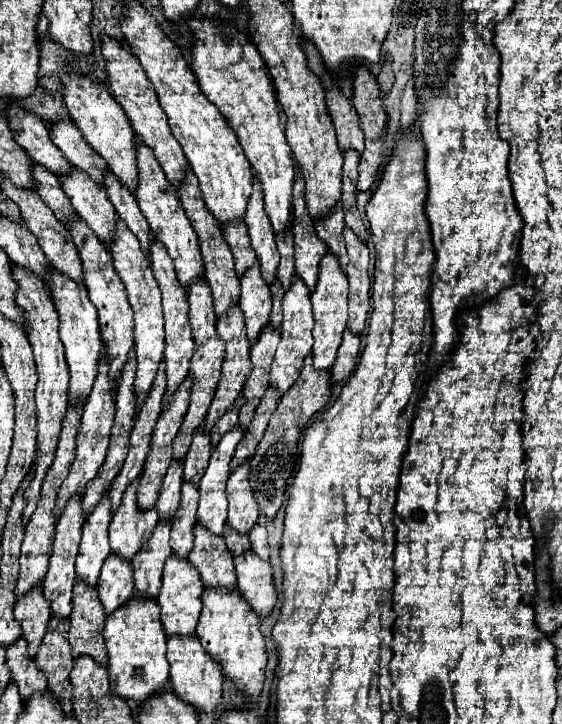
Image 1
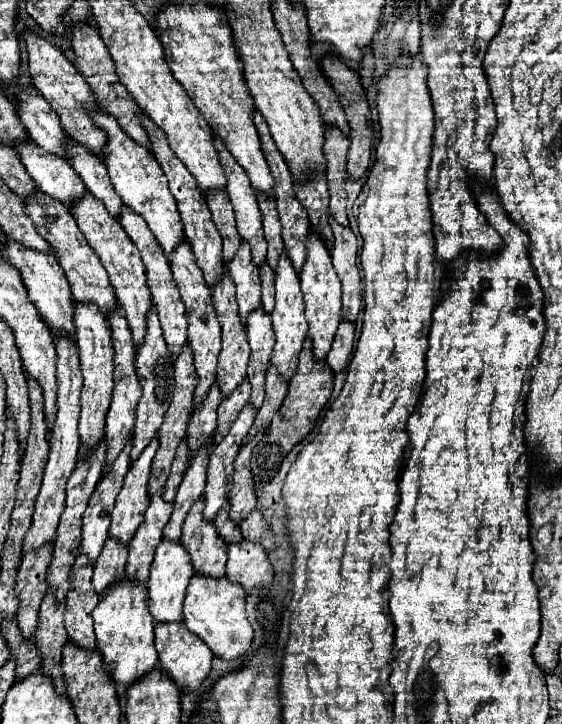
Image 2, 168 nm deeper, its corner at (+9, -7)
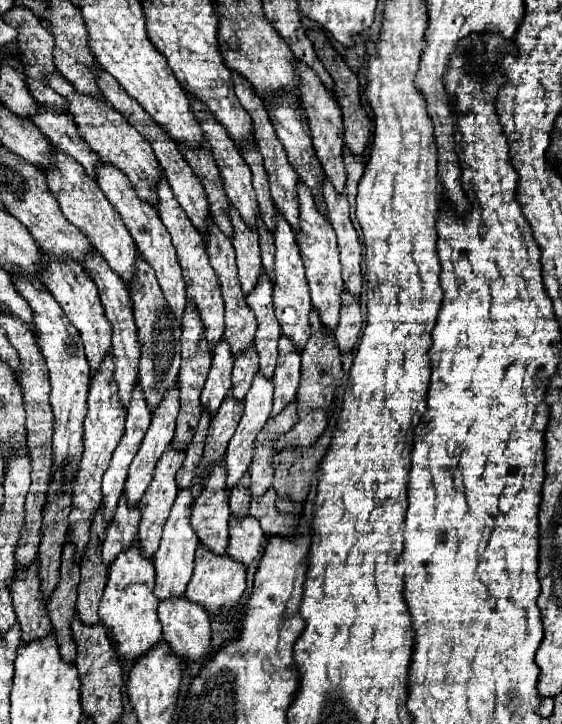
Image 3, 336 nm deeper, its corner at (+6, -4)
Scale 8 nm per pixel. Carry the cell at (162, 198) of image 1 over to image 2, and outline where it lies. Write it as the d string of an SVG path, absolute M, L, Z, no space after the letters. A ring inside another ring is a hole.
M98 112L94 120L100 128L104 128L108 132L108 146L106 146L104 164L108 168L108 176L114 184L114 190L120 194L122 202L132 212L140 214L146 220L146 224L154 232L158 244L164 248L166 258L170 258L172 252L178 248L178 244L184 242L184 234L182 234L184 228L182 228L182 220L180 220L180 214L176 208L176 200L168 190L168 180L166 180L160 164L156 162L154 154L150 150L142 148L132 138L128 138L128 134L120 128L116 118L112 118L110 114Z

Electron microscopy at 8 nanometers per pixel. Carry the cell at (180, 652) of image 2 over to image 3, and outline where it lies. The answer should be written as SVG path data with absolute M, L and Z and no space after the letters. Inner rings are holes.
M187 597L165 599L159 603L163 639L173 653L185 661L201 661L209 653L211 627L209 615Z

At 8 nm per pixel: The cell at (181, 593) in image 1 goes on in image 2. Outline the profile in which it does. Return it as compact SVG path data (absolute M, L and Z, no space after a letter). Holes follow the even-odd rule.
M162 540L156 548L154 562L150 566L150 580L148 580L148 606L150 614L156 622L180 622L184 618L184 596L186 588L190 584L190 578L194 576L194 568L190 564L190 556L178 542L166 542Z

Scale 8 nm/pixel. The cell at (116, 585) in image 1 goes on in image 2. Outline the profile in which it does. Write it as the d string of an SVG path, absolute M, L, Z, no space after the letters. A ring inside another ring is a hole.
M108 538L100 558L94 564L92 586L96 594L104 594L106 588L118 584L124 578L124 568L128 560L128 548L116 538Z

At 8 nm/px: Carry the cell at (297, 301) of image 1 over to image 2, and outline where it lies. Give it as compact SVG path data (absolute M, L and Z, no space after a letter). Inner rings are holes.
M286 254L280 256L278 268L276 268L276 306L272 316L274 332L276 332L276 346L272 350L270 364L278 368L278 374L284 380L290 380L292 374L296 372L298 366L298 354L302 350L302 342L306 338L306 320L304 320L304 302L302 302L302 292L300 292L300 278L292 268L292 262L288 260Z

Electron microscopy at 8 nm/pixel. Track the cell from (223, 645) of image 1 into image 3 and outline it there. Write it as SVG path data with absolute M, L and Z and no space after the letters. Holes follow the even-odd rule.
M199 543L197 553L195 553L195 571L187 585L185 597L191 599L193 603L203 605L207 609L207 613L217 615L223 609L237 607L243 591L245 591L245 567L241 567L241 563L235 563L235 559L231 559L227 553L217 555L213 551L209 551L203 543Z

